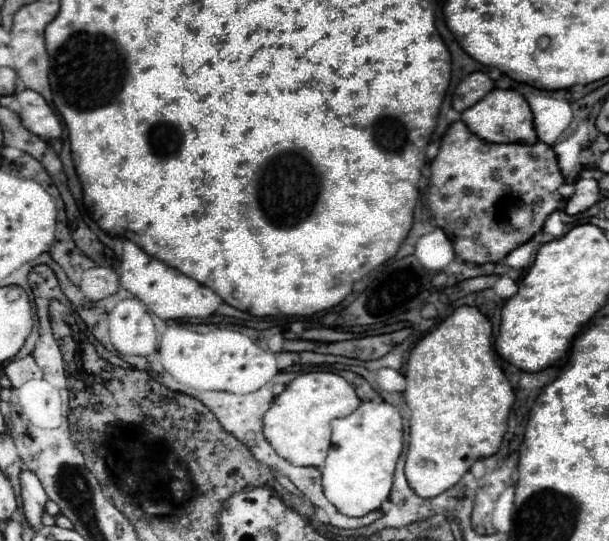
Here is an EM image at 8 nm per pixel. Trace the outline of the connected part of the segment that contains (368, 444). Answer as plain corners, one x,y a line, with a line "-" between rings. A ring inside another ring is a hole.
361,401
361,405
343,419
333,421
329,455
321,467
323,493
349,517
363,517
381,507
389,497
395,463
403,449
403,423
397,407
385,401

